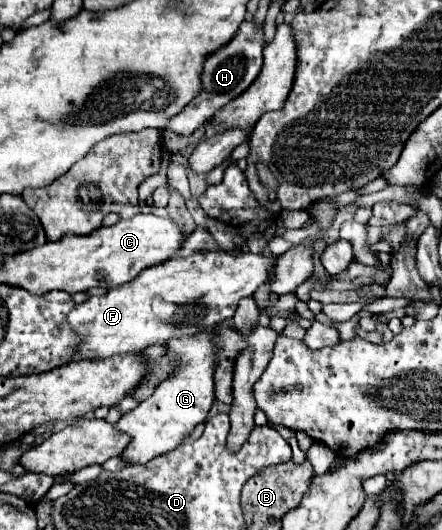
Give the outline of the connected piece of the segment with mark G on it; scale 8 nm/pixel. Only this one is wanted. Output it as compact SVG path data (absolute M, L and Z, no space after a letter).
M196 334L186 338L170 338L166 342L168 348L174 352L180 366L176 368L174 376L164 380L154 394L140 402L134 410L124 414L114 428L122 434L130 436L128 446L124 448L122 460L126 464L146 464L152 458L166 454L180 446L180 442L190 436L196 424L206 420L206 414L214 402L214 366L216 366L216 352L210 334Z

